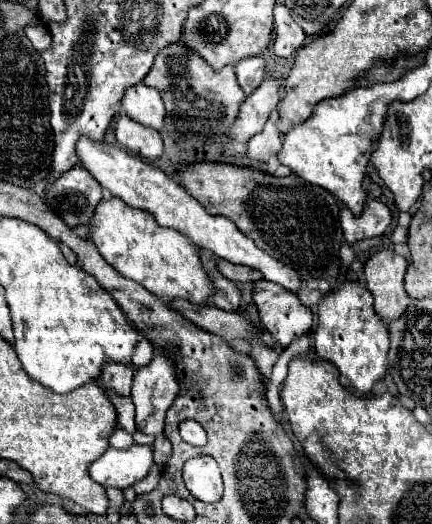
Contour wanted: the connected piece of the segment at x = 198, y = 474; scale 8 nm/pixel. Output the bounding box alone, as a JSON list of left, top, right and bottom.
[183,456,223,502]

